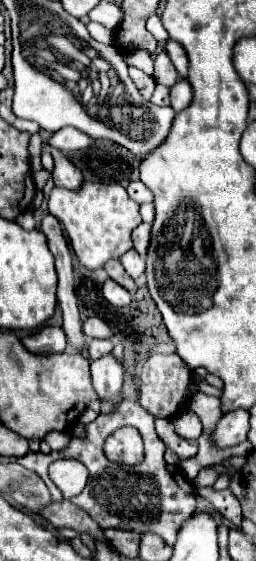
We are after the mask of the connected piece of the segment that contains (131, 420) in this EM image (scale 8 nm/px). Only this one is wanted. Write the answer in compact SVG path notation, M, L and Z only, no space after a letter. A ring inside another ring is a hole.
M126 399L126 401L118 403L116 407L108 409L106 413L100 413L96 417L96 421L86 425L86 431L88 431L86 439L72 437L70 445L62 453L56 453L56 451L52 451L50 455L28 453L28 455L20 457L18 463L30 471L36 471L44 479L54 501L60 501L62 493L50 481L48 465L56 459L68 459L68 457L84 463L90 471L90 477L88 477L88 485L84 487L80 497L70 499L74 505L84 509L102 529L114 527L114 529L126 529L126 531L136 531L136 533L156 533L164 539L164 543L174 545L178 527L196 511L196 489L190 481L184 479L182 471L178 471L178 469L172 471L168 467L168 463L164 461L166 447L154 431L154 417L148 411L144 411L138 401ZM124 425L138 427L138 431L144 439L144 447L146 447L144 461L134 467L108 461L104 455L104 449L102 449L102 439L106 439L112 431L116 431Z

